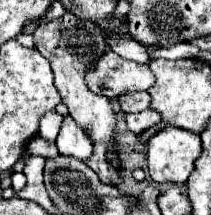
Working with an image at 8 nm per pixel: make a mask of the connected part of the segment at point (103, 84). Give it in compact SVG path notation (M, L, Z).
M115 52L103 54L93 70L87 70L87 86L95 94L117 98L121 94L149 90L155 84L155 74L149 64L137 64L121 58Z

